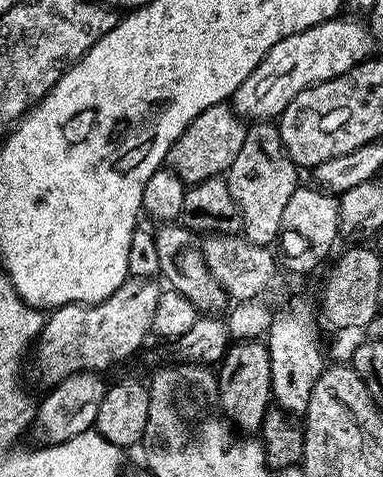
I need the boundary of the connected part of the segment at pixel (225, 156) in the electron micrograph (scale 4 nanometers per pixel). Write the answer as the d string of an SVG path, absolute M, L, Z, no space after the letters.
M218 103L202 111L195 120L173 141L167 154L166 166L185 184L218 179L233 165L237 152L245 141L248 124L235 114L234 106Z

